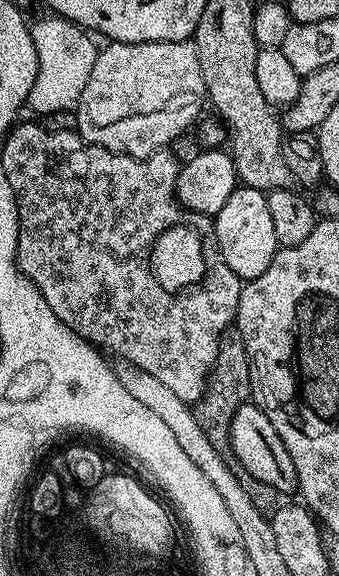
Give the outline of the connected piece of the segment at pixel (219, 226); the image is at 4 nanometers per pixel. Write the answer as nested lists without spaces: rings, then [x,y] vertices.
[[[239,185],[235,187],[232,197],[224,201],[224,209],[213,216],[214,235],[218,238],[218,247],[222,250],[221,262],[226,264],[233,275],[243,281],[260,277],[272,261],[278,250],[276,233],[272,230],[272,216],[268,214],[267,192]]]

